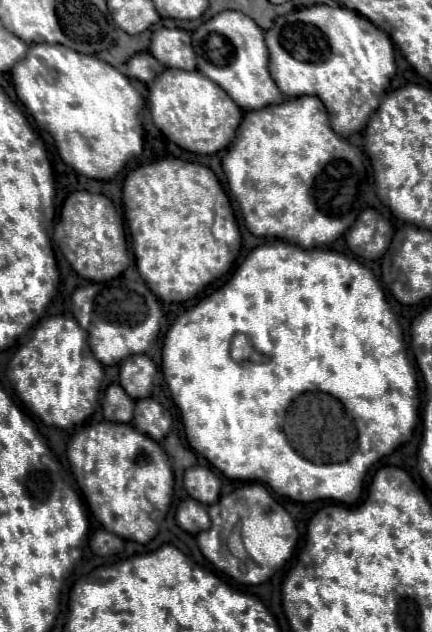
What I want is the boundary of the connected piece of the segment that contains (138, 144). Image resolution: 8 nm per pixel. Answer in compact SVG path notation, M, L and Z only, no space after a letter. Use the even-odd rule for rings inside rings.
M31 45L27 57L10 71L17 97L33 115L39 127L55 139L61 159L77 173L109 181L129 159L143 151L144 130L139 113L143 97L109 63L83 55L65 45ZM49 71L53 79L49 79Z

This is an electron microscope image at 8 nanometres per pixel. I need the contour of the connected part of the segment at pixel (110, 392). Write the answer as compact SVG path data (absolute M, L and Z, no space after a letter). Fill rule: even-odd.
M109 385L103 399L103 415L107 421L131 423L135 401L123 393L121 385Z

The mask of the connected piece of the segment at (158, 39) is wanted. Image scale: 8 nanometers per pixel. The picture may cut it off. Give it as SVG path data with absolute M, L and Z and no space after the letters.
M157 29L151 37L149 51L157 61L163 61L165 67L175 69L197 69L195 51L191 45L191 35L183 29Z

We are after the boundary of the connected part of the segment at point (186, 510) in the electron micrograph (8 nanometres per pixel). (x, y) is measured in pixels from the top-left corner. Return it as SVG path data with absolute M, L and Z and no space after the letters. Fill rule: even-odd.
M185 499L179 509L177 509L177 525L181 529L185 529L187 533L199 533L209 529L209 515L207 515L207 507L195 499Z

